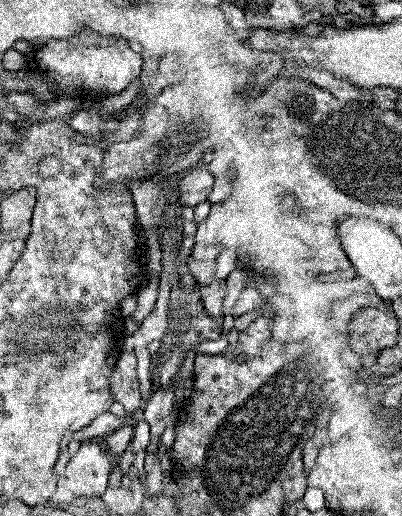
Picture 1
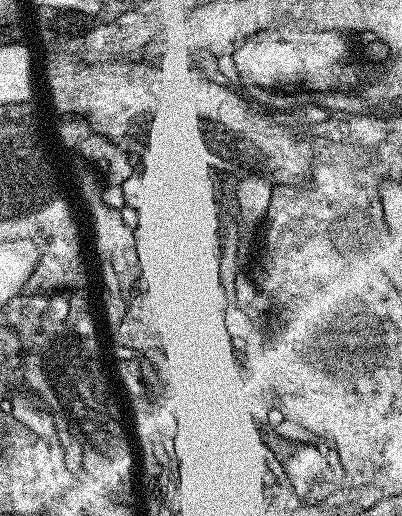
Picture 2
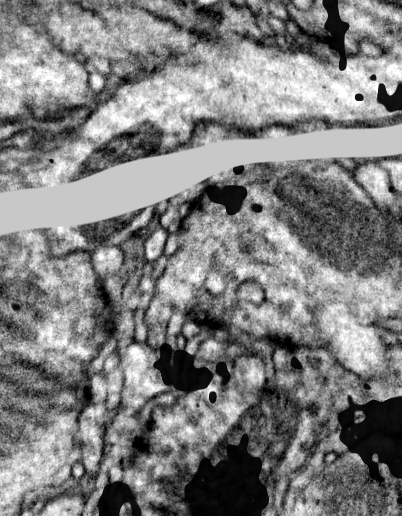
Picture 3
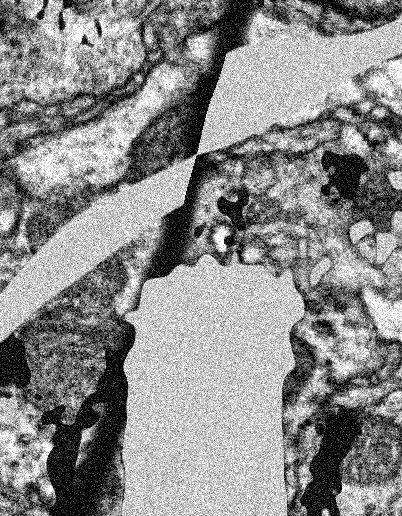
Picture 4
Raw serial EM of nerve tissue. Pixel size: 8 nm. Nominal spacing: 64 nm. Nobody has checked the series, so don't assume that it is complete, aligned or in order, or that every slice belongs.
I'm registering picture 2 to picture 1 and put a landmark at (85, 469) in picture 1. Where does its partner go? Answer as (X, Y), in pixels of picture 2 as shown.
(314, 474)

